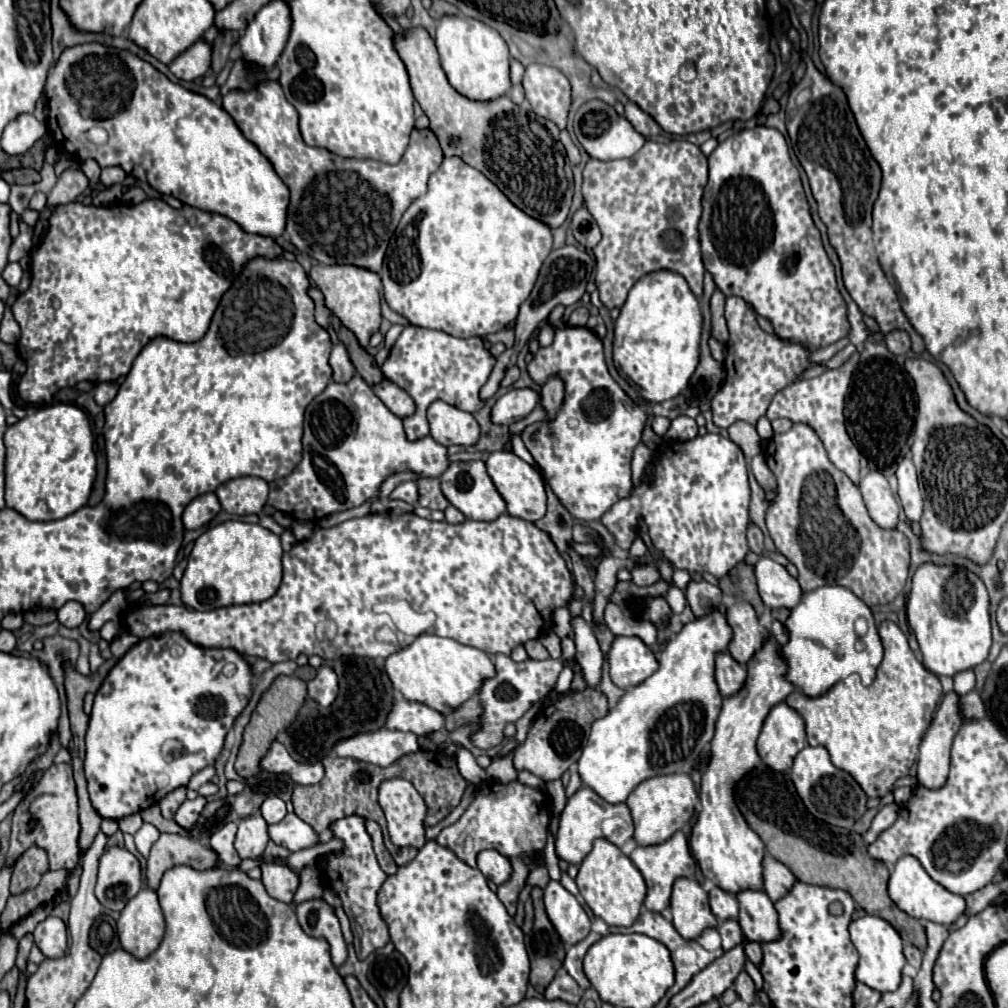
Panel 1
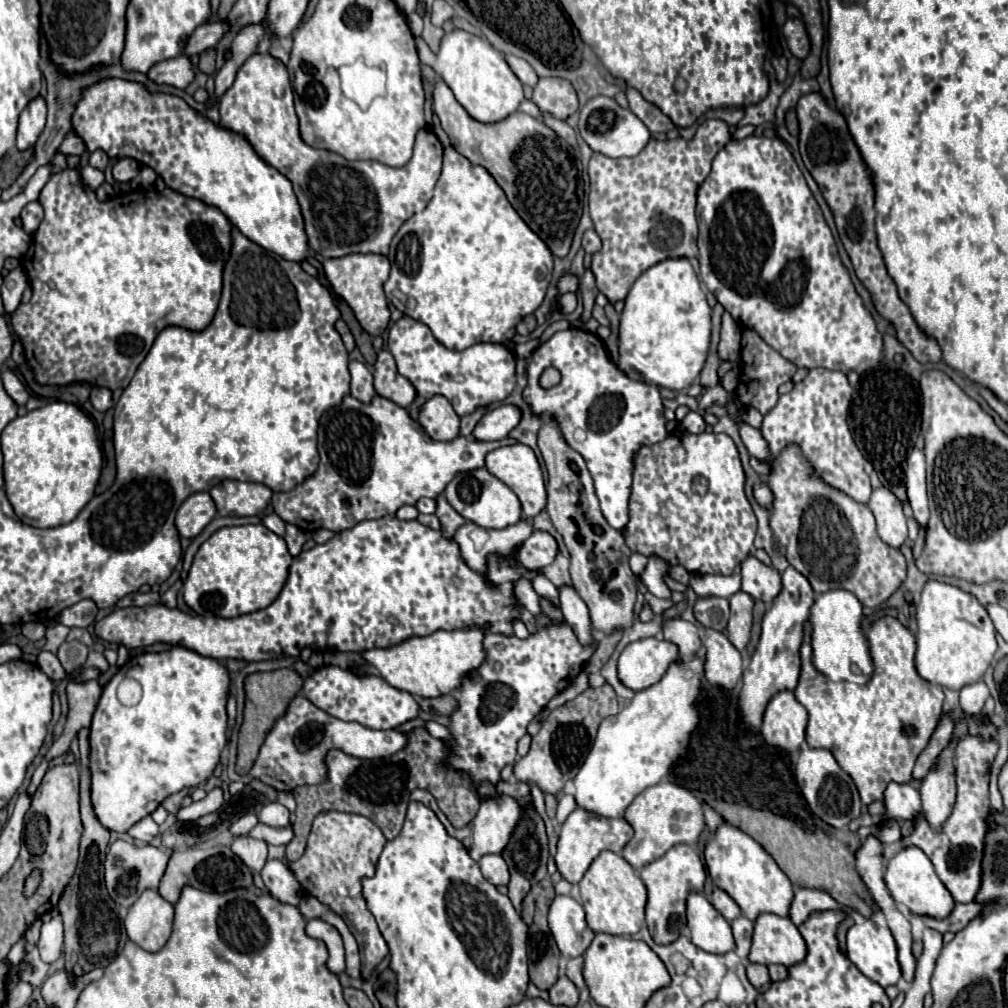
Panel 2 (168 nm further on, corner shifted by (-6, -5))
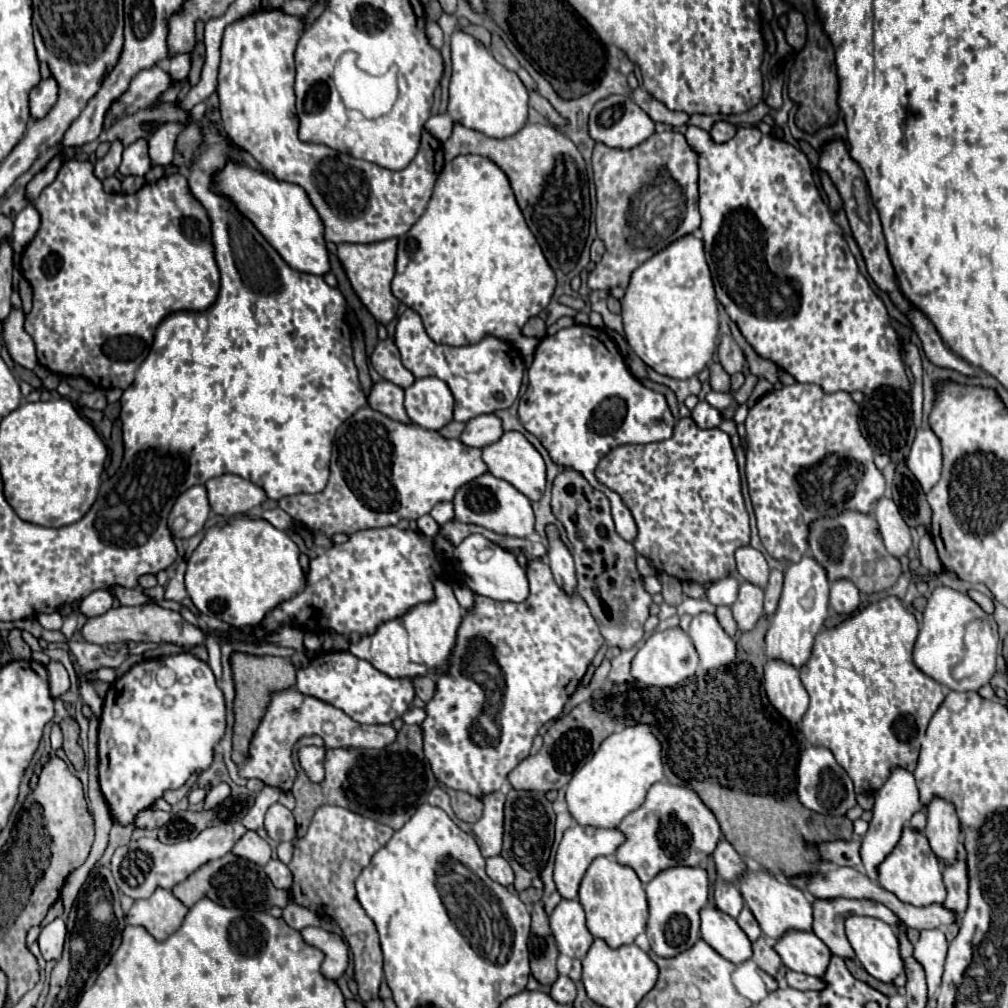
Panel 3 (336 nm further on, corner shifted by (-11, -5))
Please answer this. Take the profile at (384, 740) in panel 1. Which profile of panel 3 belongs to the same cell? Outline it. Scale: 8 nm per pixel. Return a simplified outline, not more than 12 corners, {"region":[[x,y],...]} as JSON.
{"region":[[273,692],[239,776],[291,790],[297,738],[385,748],[391,724],[359,724],[297,692]]}

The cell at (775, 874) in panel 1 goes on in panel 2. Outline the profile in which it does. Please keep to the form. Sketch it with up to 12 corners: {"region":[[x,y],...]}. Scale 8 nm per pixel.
{"region":[[794,886],[788,918],[802,924],[816,910],[842,908],[830,894]]}

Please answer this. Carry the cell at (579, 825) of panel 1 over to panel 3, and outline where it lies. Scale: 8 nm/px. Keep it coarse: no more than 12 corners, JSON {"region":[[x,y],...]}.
{"region":[[569,826],[557,848],[561,898],[575,900],[597,856],[613,856],[625,836],[617,828]]}

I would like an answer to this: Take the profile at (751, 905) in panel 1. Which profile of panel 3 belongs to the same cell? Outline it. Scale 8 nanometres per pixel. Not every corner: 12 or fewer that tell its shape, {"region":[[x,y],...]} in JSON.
{"region":[[813,932],[773,946],[789,970],[823,976],[831,950]]}

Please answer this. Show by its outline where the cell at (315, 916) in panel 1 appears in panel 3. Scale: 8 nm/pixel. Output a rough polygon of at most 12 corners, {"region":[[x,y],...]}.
{"region":[[303,928],[309,946],[325,954],[321,974],[335,982],[349,964],[341,936],[323,928]]}

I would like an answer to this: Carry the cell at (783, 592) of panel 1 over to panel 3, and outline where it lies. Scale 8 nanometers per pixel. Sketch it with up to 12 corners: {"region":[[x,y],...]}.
{"region":[[759,550],[735,552],[737,572],[759,588],[767,586],[769,566]]}

